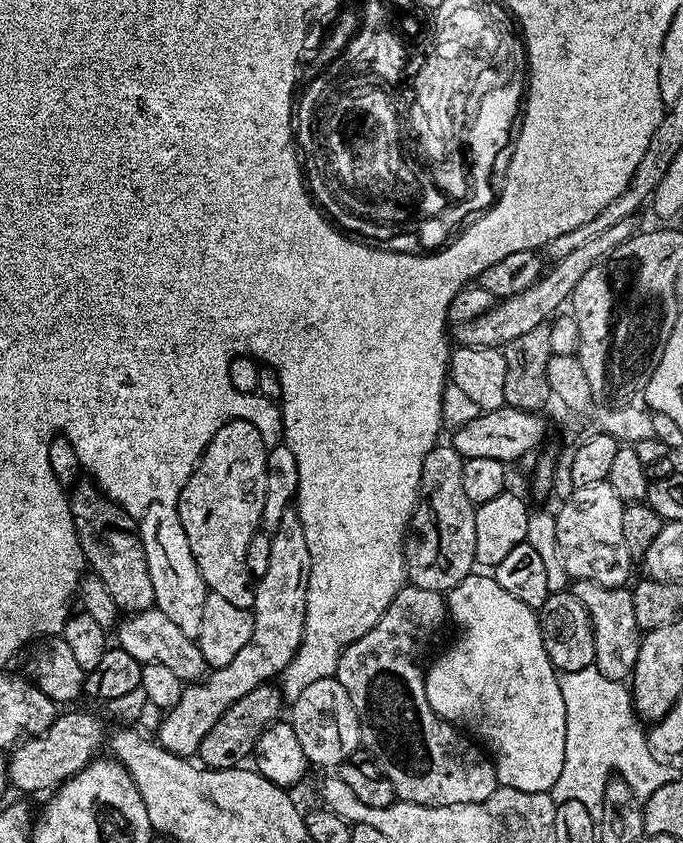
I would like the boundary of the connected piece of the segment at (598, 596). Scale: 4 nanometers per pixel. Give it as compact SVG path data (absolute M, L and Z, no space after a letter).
M577 580L570 591L582 606L586 606L586 614L594 630L594 658L598 674L611 680L627 681L634 670L634 662L638 662L638 650L642 639L642 629L638 626L638 618L634 618L634 598L627 587L611 588L598 582Z

